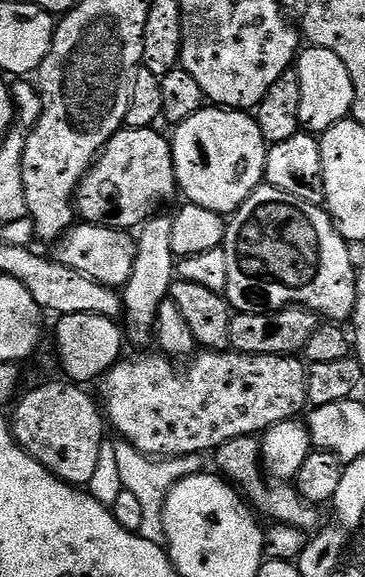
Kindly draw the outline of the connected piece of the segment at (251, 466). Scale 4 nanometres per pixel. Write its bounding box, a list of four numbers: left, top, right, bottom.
[215,436,318,531]

